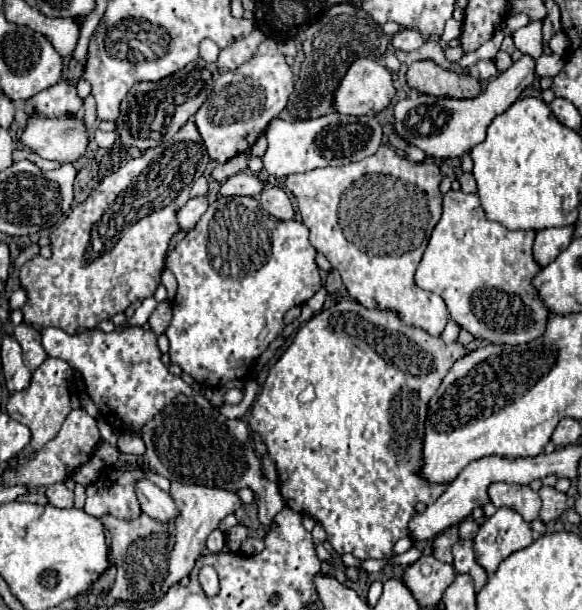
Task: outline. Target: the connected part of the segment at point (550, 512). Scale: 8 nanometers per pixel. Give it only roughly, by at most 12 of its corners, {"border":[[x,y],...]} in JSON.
{"border":[[543,485],[541,521],[555,521],[565,511],[565,493]]}

